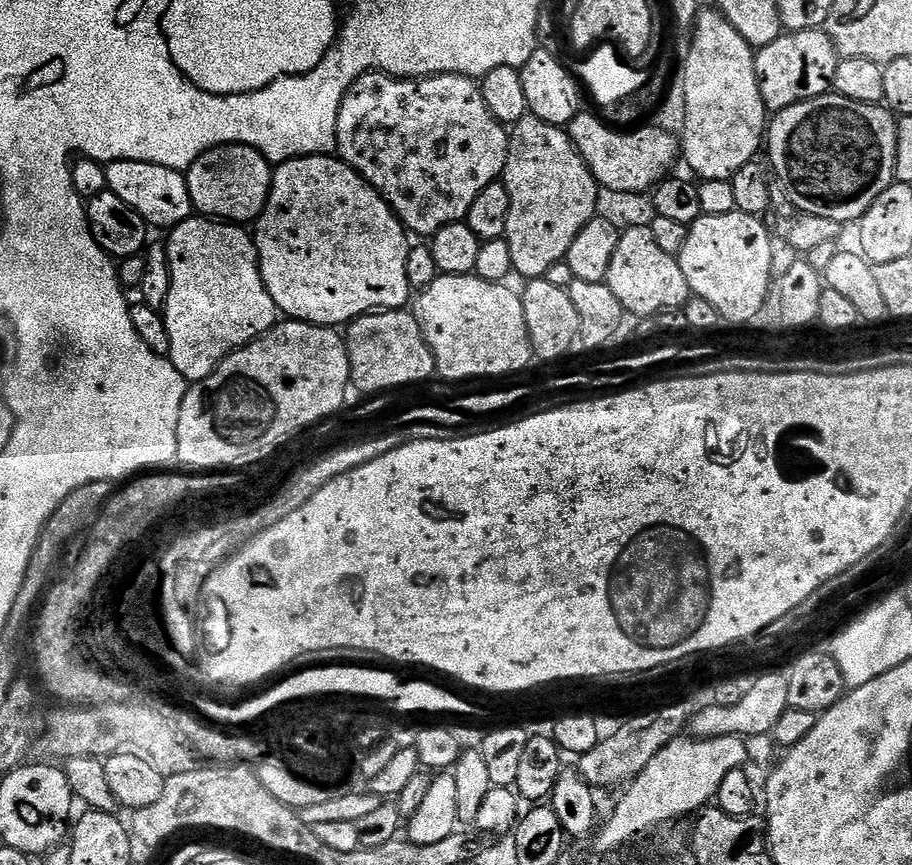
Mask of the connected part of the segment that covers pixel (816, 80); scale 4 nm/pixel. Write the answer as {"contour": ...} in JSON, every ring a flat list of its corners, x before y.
{"contour":[[827,31,781,34,774,42,770,42,770,46,756,52,756,72,760,76,765,104,769,109,779,110,829,95,836,83,836,71,841,59]]}

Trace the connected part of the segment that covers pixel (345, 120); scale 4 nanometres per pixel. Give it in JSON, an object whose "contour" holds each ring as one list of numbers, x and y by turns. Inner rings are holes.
{"contour":[[379,70,367,72,352,83,352,89,344,95,344,102,338,114,338,130,336,131,336,152,339,159,355,170,367,184,371,184,381,196,387,200,396,217,409,233,417,232,420,236,431,238,442,226,461,223,467,217,470,206,474,206,474,198,486,190,486,186,497,183,504,175,504,167,508,161,509,129,499,124,490,114,490,106,486,106,486,98,482,98,479,79,462,74,442,74,441,76,425,76,423,78,397,78]]}

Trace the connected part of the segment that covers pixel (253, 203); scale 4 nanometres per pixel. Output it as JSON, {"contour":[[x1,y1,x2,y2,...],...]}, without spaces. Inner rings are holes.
{"contour":[[224,144,210,150,186,169,192,207,201,217,221,222,255,221,268,201,273,171,273,165,259,150,245,144]]}

